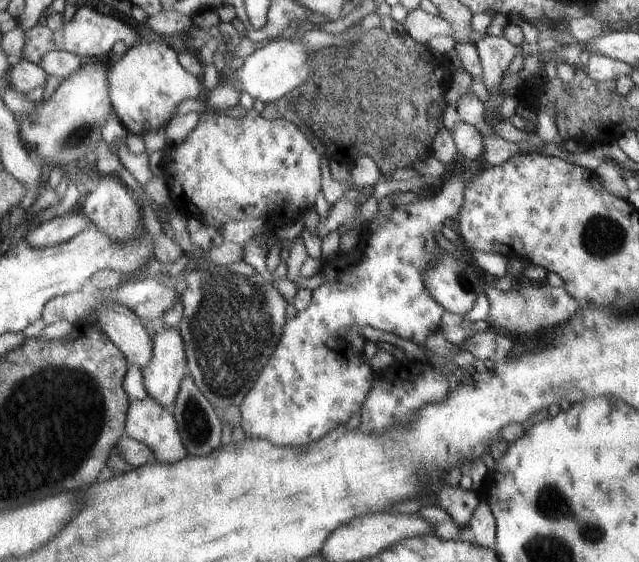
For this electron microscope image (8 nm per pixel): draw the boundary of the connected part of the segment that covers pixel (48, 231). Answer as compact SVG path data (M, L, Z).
M72 212L63 216L56 216L51 220L43 222L40 226L28 231L22 239L32 248L46 248L54 245L61 245L83 231L90 222L85 214L74 215Z

